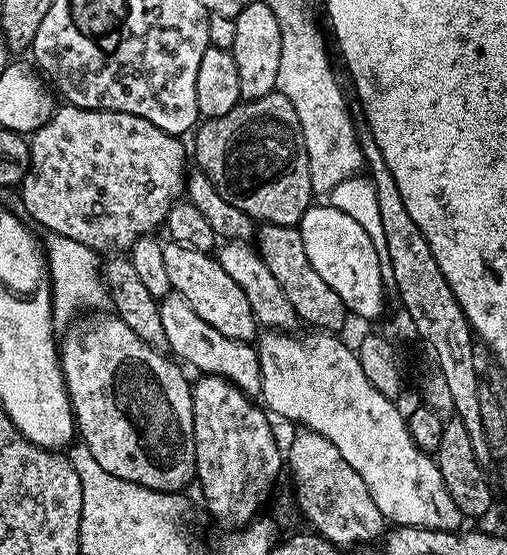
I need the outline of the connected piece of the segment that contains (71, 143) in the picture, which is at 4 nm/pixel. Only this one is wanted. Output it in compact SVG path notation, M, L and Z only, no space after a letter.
M57 107L53 111L52 117L33 131L36 133L31 133L30 170L26 174L22 187L19 189L19 192L21 191L20 196L24 199L24 208L45 228L45 233L53 236L74 238L74 242L82 242L82 246L92 249L97 254L103 254L103 252L108 251L108 253L111 253L113 250L131 249L132 243L140 239L141 236L155 233L157 231L155 228L159 229L163 225L170 206L181 199L182 193L186 188L183 144L185 141L158 130L158 126L154 126L150 122L146 122L146 118L138 118L134 114L103 112L100 108L63 107Z

